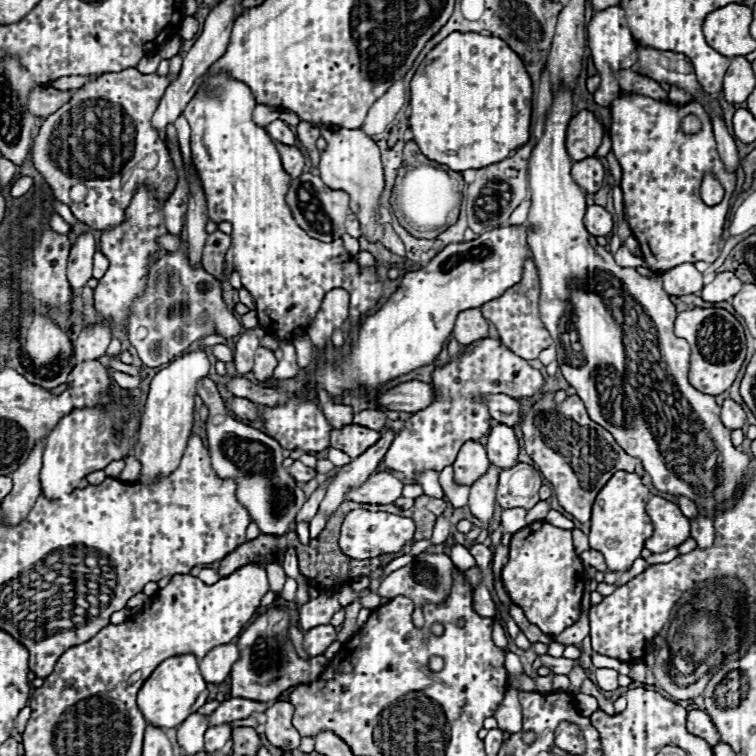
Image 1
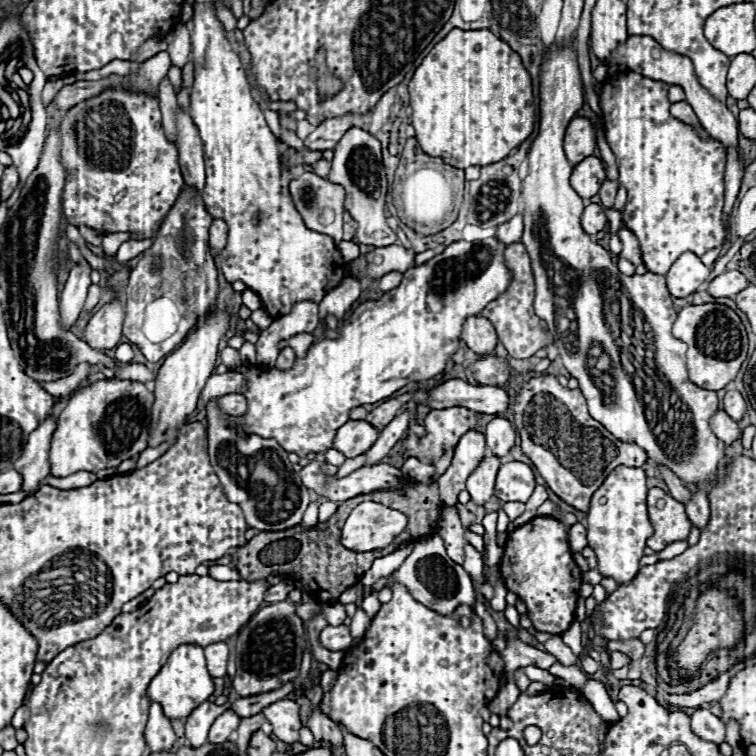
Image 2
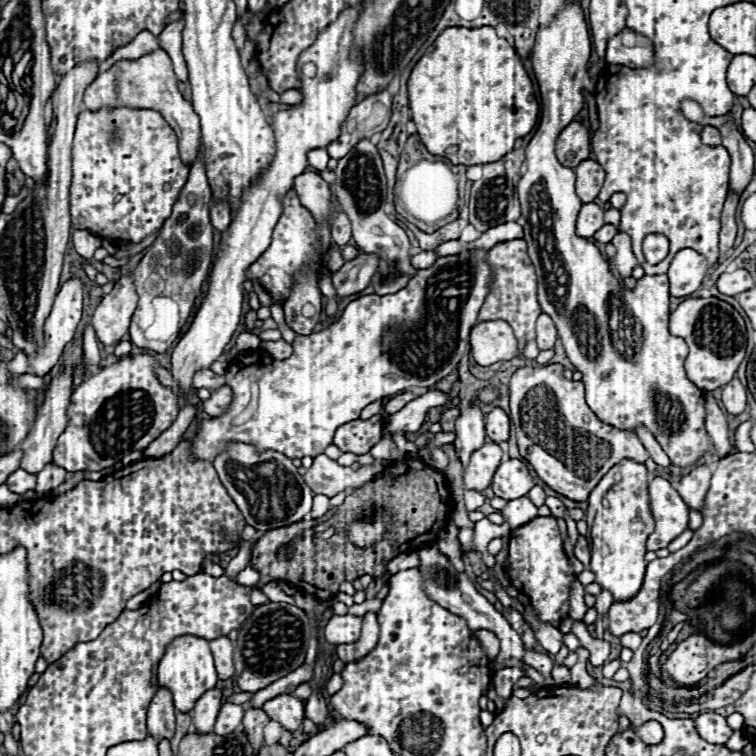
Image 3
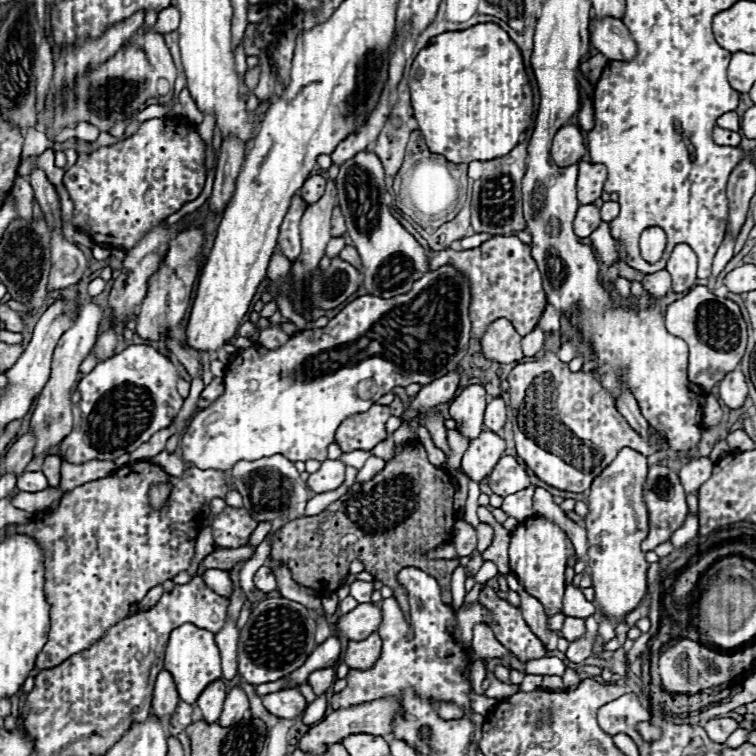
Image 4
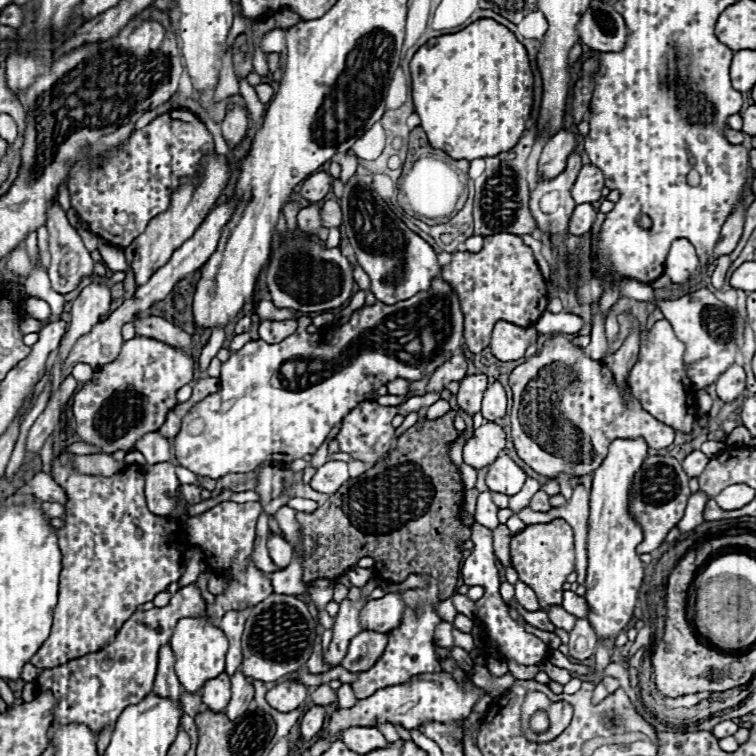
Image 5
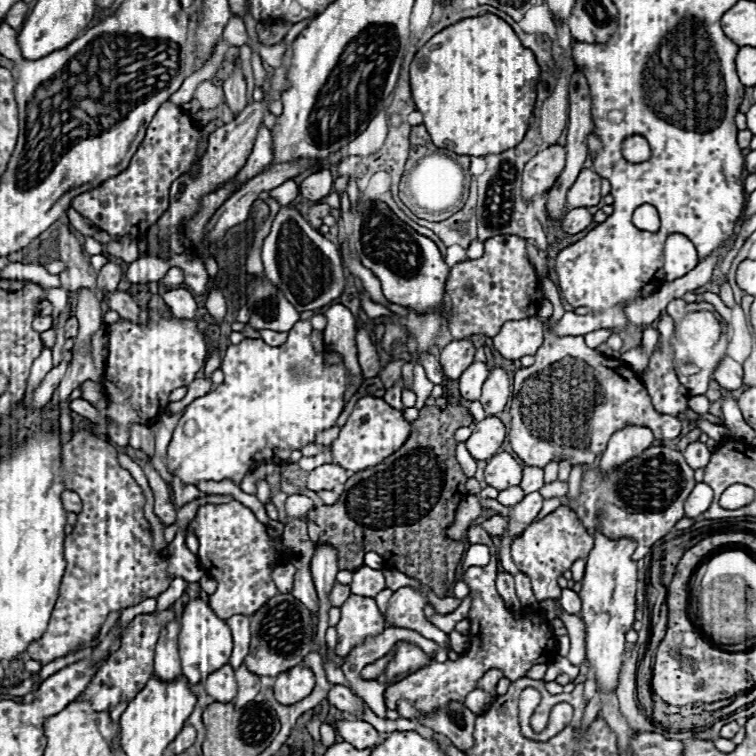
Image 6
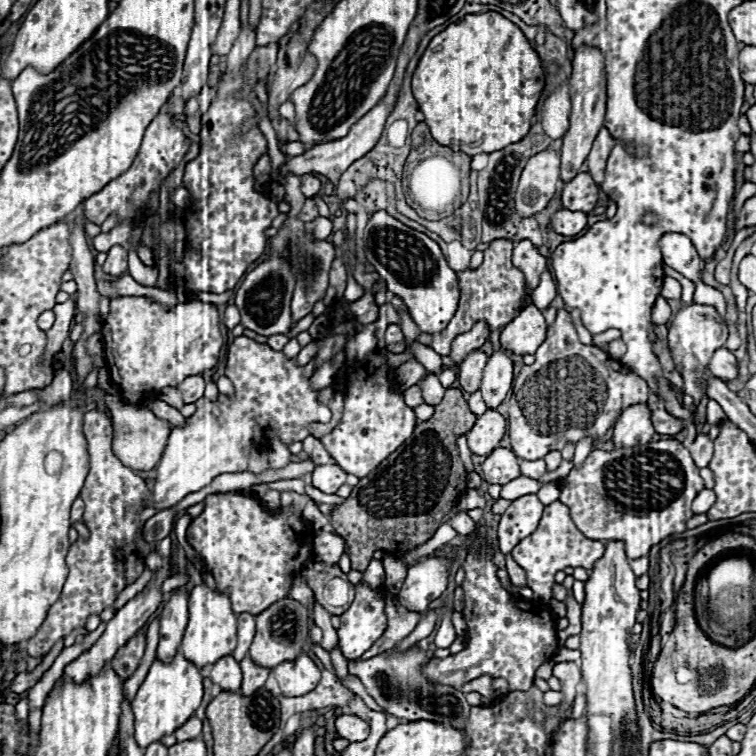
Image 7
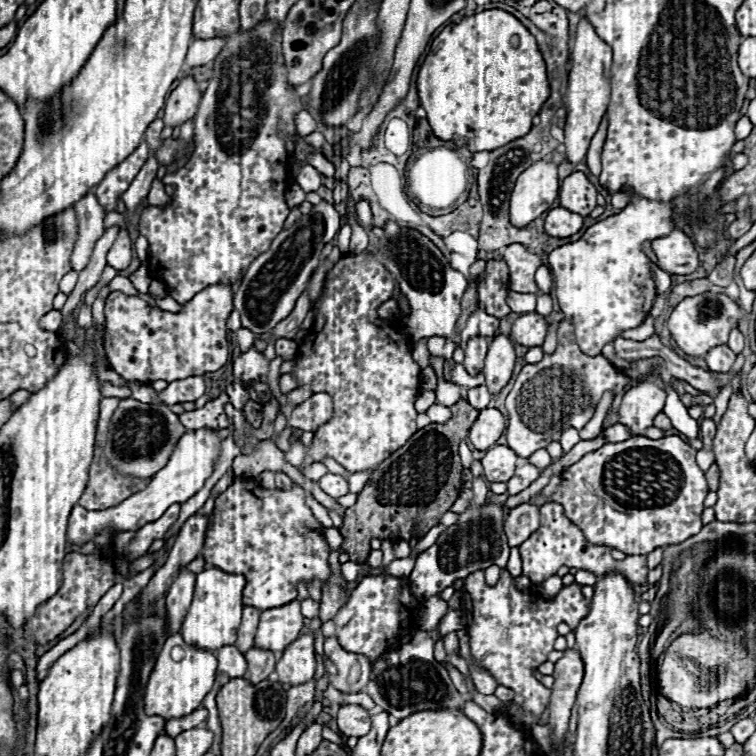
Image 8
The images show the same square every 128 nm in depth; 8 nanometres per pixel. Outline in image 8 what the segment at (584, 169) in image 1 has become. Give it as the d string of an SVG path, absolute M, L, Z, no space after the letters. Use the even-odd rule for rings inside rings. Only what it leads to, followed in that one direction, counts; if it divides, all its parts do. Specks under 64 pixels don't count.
M574 172L562 182L560 206L574 214L588 216L596 208L596 194L594 184L582 172Z

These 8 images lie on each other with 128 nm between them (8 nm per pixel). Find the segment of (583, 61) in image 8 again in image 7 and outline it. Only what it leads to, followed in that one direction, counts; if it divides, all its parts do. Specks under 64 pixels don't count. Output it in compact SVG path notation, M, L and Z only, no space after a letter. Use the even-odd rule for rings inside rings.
M580 46L574 52L572 60L572 74L568 78L570 84L570 100L572 100L572 110L570 110L570 128L564 134L564 144L560 150L562 156L562 172L560 178L562 182L572 180L584 160L588 158L588 152L592 148L592 142L598 134L598 130L604 126L604 112L606 112L606 76L604 76L604 54L596 48L584 48Z

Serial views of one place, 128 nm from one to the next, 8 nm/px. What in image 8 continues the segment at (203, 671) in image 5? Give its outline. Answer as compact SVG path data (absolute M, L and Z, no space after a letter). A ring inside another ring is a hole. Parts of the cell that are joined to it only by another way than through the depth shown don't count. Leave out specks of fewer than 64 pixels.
M210 566L202 570L196 578L196 590L194 600L188 608L188 614L182 624L182 636L186 642L198 648L216 650L226 644L236 642L236 630L240 626L242 618L242 590L246 586L246 578L242 574L226 574L224 570L218 570L216 566Z

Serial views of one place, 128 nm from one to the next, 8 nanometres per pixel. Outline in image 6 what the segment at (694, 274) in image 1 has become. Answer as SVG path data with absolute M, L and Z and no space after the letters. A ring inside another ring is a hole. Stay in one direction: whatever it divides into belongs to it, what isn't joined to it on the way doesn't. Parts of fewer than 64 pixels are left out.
M670 234L664 242L664 272L666 280L672 282L698 264L696 248L684 234Z

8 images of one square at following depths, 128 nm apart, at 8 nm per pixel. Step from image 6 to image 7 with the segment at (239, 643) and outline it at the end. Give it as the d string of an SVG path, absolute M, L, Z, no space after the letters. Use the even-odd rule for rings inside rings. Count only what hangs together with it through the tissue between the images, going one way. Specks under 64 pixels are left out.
M250 612L238 614L238 646L236 646L236 650L232 652L232 656L234 656L238 662L248 654L248 648L250 648L250 644L252 644L254 632L256 632L254 614L250 614Z

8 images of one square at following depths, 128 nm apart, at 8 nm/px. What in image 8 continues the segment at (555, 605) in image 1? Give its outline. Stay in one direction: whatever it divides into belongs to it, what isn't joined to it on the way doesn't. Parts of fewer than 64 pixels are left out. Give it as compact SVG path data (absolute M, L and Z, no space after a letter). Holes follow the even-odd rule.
M550 502L540 508L540 528L520 544L522 556L522 574L532 580L532 584L544 582L548 576L556 574L560 566L570 566L578 570L590 570L596 576L606 576L610 572L620 572L630 584L646 584L646 576L650 568L646 566L646 556L626 556L624 560L614 560L610 556L610 548L588 544L578 526L574 526L566 516L560 504Z

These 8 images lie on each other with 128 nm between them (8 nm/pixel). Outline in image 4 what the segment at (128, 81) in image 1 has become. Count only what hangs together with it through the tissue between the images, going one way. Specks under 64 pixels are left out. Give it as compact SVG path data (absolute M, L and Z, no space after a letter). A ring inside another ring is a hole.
M152 118L152 120L146 120L140 124L138 132L122 142L116 142L108 148L98 148L96 152L92 152L90 156L84 156L80 154L76 164L64 174L64 186L74 202L74 224L78 230L84 230L84 232L90 232L92 238L96 238L98 244L112 244L114 248L120 248L120 250L128 250L132 248L152 226L156 226L158 222L162 222L164 218L168 218L170 214L178 212L186 202L192 202L194 198L198 198L198 194L202 192L202 186L204 186L204 180L206 180L206 142L200 138L200 134L194 130L194 126L190 126L188 122L176 122L176 120L164 120L164 118Z

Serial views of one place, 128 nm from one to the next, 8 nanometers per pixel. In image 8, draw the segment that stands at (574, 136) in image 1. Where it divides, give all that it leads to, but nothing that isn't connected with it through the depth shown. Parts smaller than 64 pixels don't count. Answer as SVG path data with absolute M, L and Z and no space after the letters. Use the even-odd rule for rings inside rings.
M540 160L524 170L510 196L510 222L518 228L528 226L558 198L558 168L552 162Z

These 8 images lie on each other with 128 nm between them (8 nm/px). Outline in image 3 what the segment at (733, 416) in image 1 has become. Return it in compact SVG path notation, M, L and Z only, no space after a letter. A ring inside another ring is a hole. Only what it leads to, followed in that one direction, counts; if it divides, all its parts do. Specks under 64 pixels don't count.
M732 378L726 386L722 386L722 402L730 414L740 414L746 408L746 390L738 378Z

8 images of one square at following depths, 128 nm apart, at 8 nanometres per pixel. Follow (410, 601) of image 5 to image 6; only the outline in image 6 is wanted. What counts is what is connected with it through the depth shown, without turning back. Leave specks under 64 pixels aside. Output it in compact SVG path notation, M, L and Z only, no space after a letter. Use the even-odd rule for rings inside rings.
M398 642L394 646L394 652L396 654L390 660L390 664L386 666L384 674L380 678L376 678L382 684L392 684L400 676L412 674L430 662L430 658L416 644L410 644L410 642Z

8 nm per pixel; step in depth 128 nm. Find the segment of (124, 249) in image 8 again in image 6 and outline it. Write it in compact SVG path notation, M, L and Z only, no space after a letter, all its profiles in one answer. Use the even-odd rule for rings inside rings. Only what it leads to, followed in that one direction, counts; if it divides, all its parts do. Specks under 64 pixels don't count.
M110 258L110 262L106 266L100 268L98 272L98 286L108 292L108 290L116 290L118 282L124 276L124 264L116 262L116 258Z

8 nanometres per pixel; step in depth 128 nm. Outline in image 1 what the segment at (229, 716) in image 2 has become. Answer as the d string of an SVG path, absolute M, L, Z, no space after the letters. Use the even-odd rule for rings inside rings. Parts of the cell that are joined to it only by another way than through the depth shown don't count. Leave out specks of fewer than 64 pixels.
M230 724L210 726L206 730L206 736L204 736L204 748L206 748L206 752L220 750L230 740L230 734L232 734L232 726Z

